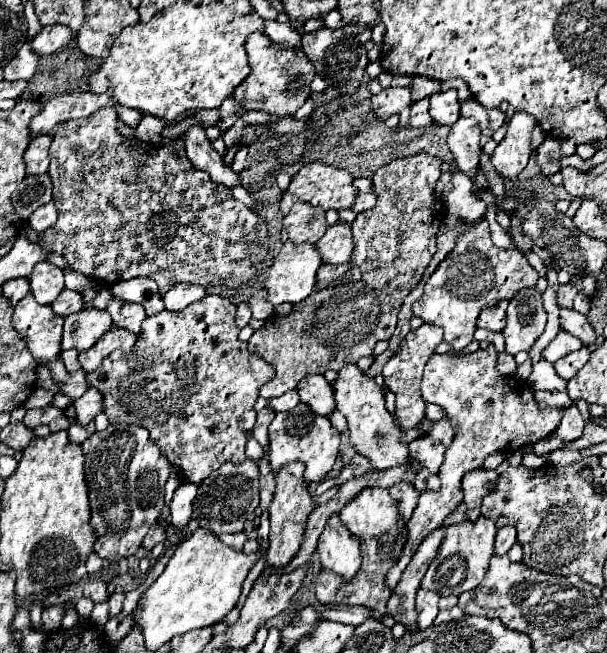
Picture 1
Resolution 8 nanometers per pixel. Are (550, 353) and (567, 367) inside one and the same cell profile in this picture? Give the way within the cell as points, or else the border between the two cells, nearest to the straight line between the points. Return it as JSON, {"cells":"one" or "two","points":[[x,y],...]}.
{"cells":"two","points":[[553,364],[558,359],[574,351],[579,351],[585,346]]}

